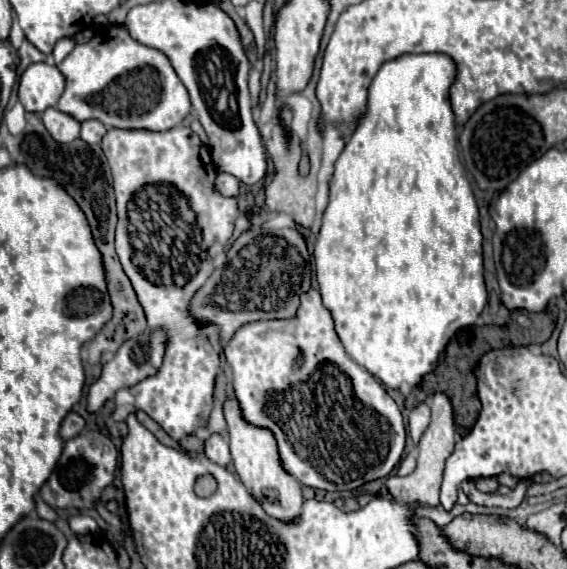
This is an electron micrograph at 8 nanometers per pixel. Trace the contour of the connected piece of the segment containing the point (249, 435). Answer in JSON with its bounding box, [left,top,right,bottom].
[223,394,303,520]

